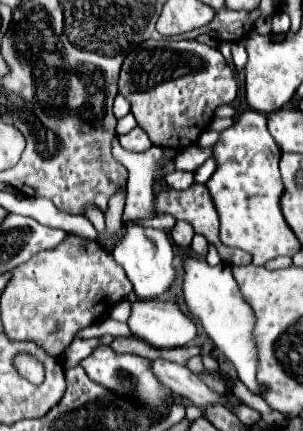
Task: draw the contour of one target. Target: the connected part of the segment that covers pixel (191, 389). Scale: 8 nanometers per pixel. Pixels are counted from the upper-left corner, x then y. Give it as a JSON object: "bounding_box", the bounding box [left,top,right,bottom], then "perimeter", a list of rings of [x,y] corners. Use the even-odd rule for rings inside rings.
{"bounding_box":[151,359,223,407],"perimeter":[[[153,359],[151,371],[167,389],[171,389],[175,395],[191,401],[197,407],[205,407],[207,403],[221,403],[223,399],[213,393],[197,375],[193,375],[187,367],[167,361],[167,359]]]}

